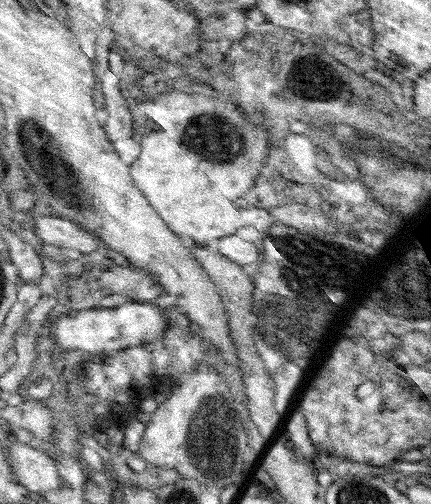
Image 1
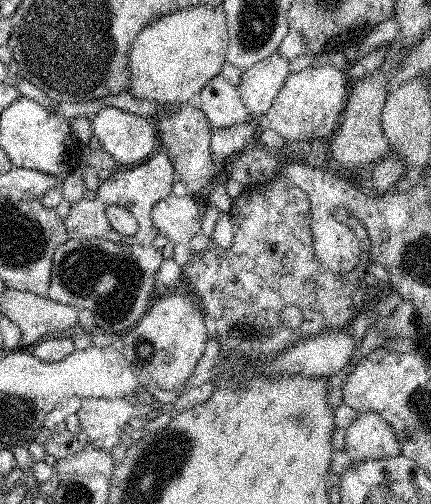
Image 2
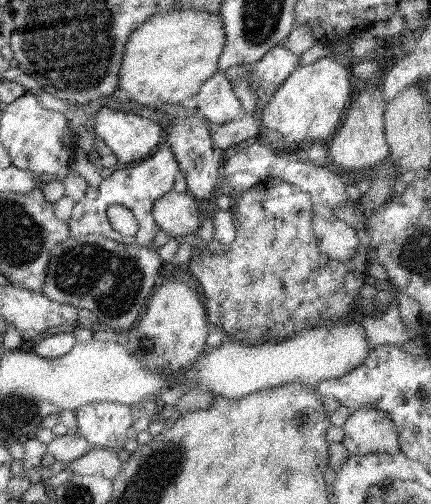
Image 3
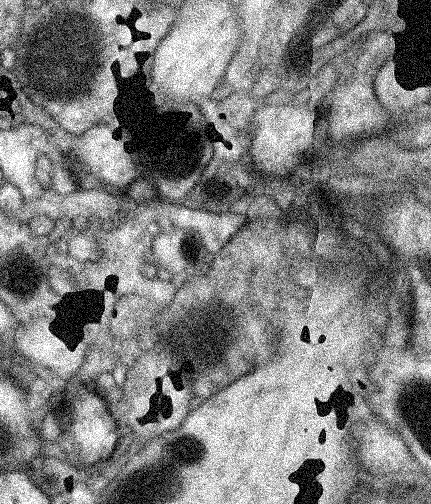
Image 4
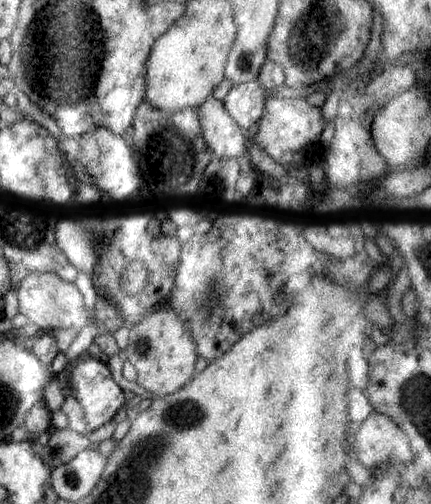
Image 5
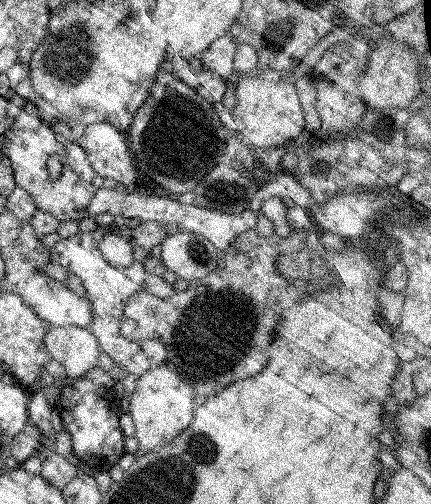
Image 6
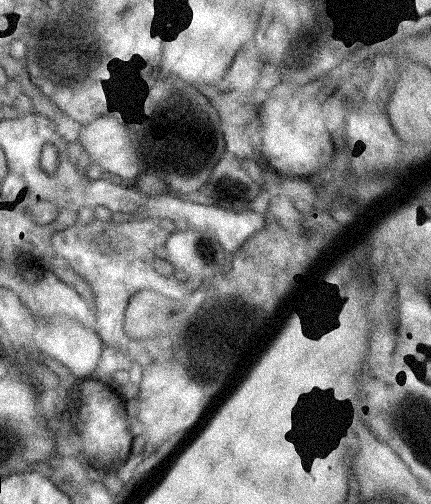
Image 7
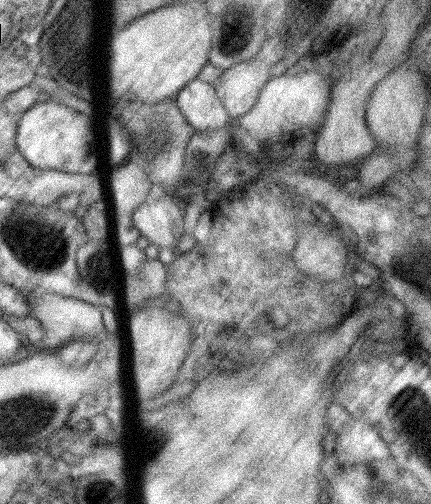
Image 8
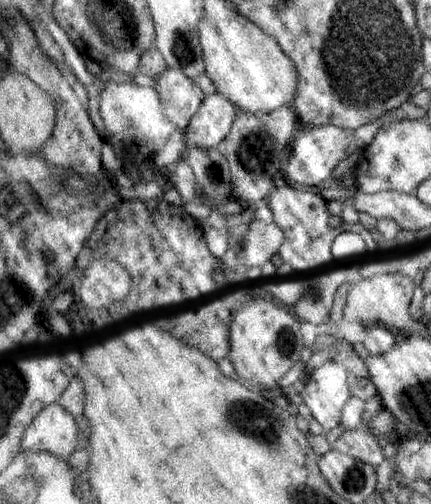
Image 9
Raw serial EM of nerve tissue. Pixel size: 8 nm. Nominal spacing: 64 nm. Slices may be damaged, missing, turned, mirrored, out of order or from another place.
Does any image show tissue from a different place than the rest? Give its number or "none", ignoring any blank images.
1

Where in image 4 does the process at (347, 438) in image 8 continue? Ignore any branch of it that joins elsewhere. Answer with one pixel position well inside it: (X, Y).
(382, 452)

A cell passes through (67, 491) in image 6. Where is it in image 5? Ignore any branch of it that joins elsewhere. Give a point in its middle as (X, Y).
(75, 480)

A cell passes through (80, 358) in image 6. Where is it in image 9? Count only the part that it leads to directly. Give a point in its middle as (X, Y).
(384, 299)

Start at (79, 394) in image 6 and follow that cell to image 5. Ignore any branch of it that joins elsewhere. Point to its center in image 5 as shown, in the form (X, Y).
(93, 384)

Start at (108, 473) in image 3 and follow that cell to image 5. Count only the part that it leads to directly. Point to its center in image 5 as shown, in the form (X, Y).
(64, 446)

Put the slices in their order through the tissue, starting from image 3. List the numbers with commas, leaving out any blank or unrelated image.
3, 2, 8, 9, 5, 4, 7, 6

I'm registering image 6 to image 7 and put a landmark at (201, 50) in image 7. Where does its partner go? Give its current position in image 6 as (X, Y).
(183, 30)

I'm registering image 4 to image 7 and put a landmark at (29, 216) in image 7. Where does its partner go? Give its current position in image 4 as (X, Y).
(24, 229)

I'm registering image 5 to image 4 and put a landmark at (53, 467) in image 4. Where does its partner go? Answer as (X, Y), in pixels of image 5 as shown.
(55, 437)

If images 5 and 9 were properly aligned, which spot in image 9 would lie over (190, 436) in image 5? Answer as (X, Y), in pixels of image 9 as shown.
(238, 435)

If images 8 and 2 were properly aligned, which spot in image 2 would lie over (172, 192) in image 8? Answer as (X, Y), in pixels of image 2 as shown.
(192, 191)

